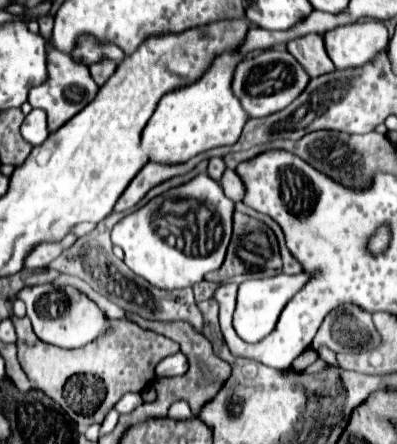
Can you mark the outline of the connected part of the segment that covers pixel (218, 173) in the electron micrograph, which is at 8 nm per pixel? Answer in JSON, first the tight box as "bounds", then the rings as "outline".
{"bounds":[208,158,226,182],"outline":[[[212,158],[212,160],[210,160],[210,164],[208,164],[208,176],[210,176],[210,178],[214,178],[214,180],[220,182],[224,170],[226,170],[226,164],[224,164],[222,158]]]}

